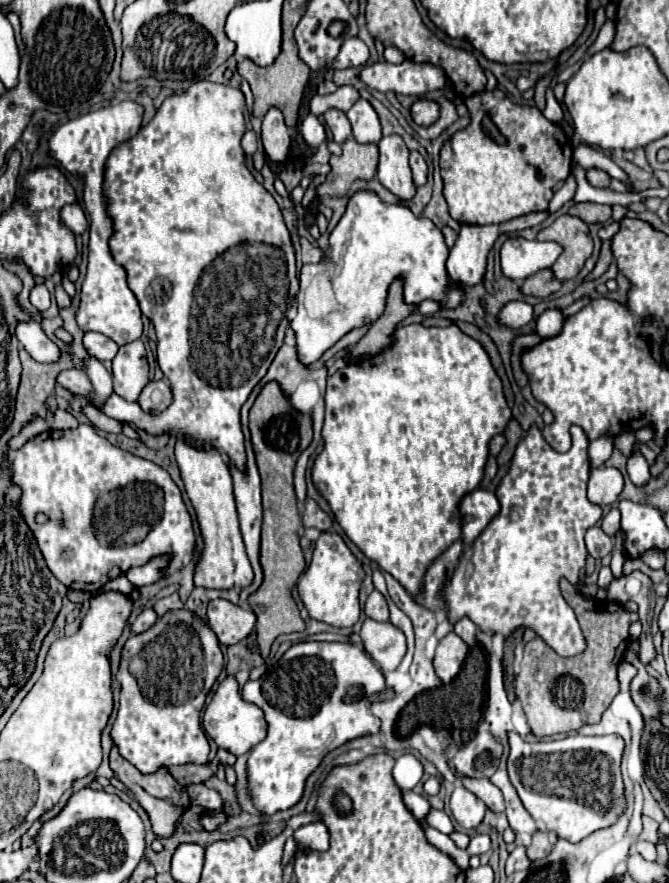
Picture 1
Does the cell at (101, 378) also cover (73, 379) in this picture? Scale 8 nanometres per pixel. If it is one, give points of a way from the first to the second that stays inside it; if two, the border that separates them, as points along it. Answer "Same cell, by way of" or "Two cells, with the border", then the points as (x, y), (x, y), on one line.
Two cells, with the border (84, 371), (87, 373), (87, 376), (91, 379), (91, 382), (93, 383), (94, 393), (92, 396)

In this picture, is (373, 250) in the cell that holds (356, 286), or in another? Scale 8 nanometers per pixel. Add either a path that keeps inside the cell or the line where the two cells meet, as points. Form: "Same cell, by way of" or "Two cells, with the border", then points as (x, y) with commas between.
Same cell, by way of (369, 271)

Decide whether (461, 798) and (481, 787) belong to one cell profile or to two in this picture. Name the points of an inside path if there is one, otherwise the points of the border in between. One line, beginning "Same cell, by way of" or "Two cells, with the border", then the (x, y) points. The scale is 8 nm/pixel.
Two cells, with the border (458, 782), (462, 783), (462, 785), (465, 786), (467, 790), (473, 792), (473, 794), (477, 796), (477, 798), (480, 798), (487, 805), (488, 809)

